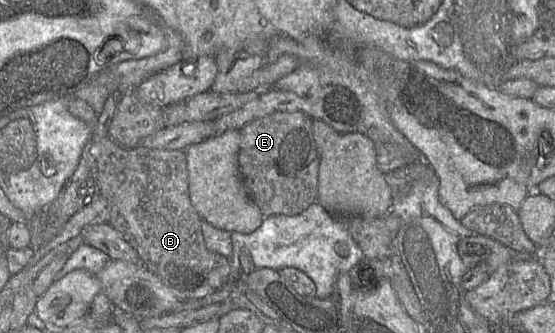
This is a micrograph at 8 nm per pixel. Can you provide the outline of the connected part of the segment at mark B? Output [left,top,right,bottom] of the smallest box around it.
[68,97,232,299]

